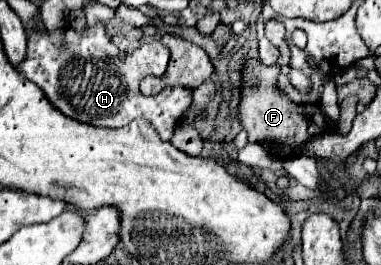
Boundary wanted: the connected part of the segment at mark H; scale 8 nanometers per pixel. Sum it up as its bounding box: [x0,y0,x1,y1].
[17,22,191,140]

